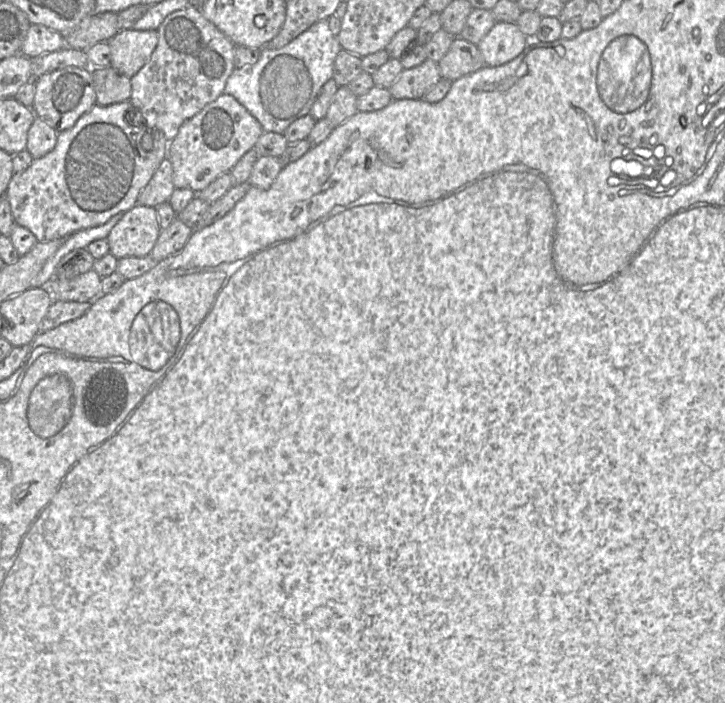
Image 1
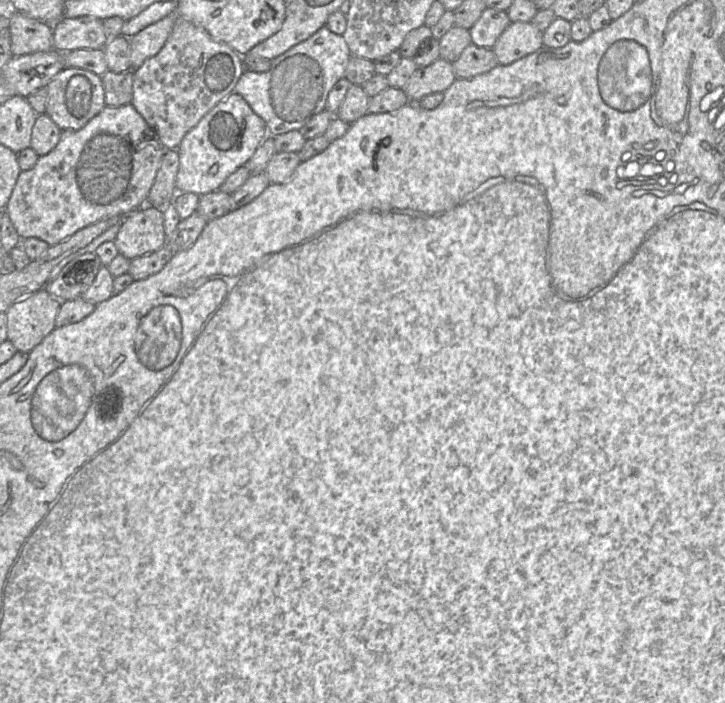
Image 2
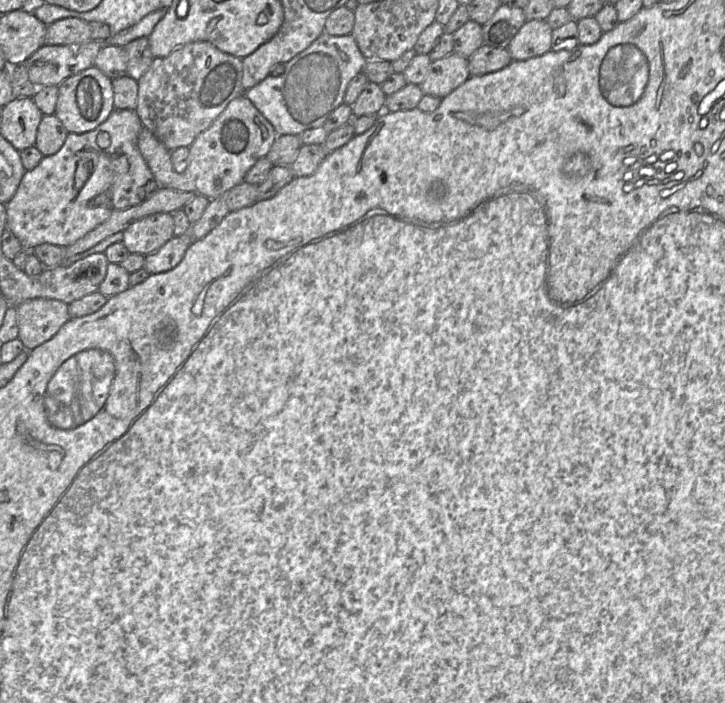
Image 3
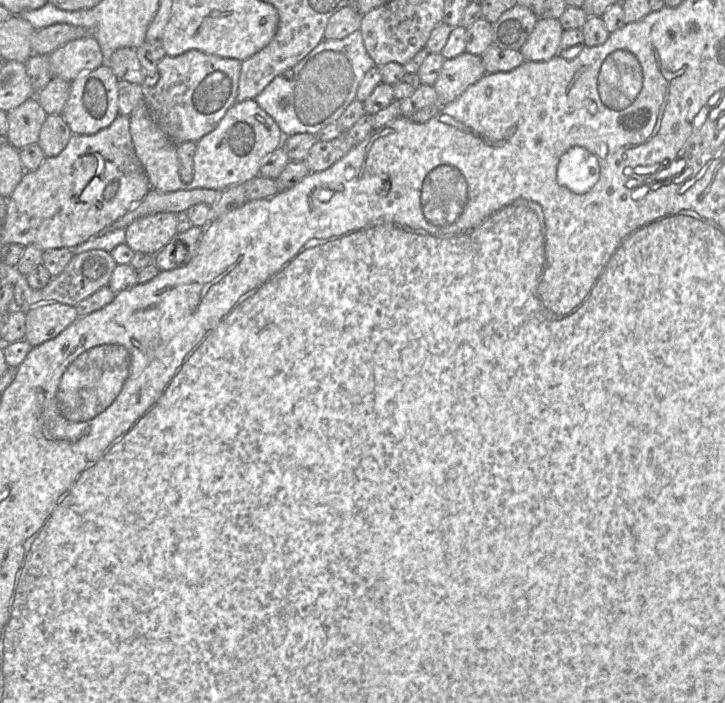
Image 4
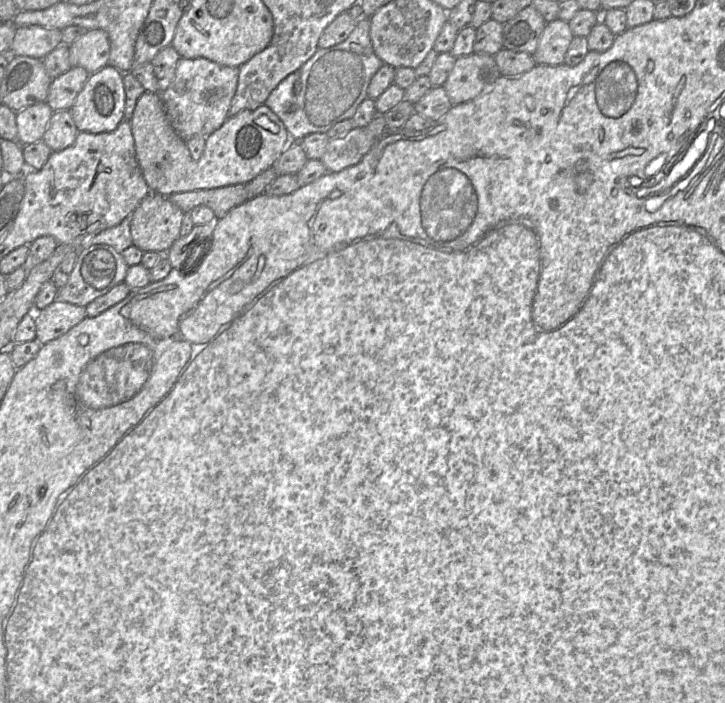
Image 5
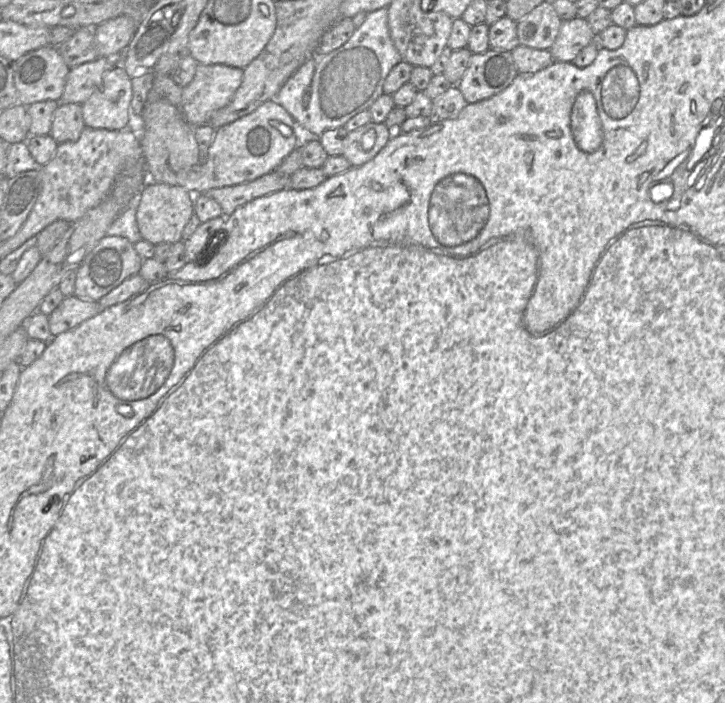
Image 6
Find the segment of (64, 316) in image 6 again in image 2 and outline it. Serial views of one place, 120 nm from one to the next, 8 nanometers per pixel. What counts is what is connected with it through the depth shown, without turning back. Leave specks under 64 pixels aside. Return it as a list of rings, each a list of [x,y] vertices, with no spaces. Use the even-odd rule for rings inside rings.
[[[45,288],[13,303],[6,311],[7,339],[17,351],[30,352],[56,328],[55,320],[60,306],[61,301]]]

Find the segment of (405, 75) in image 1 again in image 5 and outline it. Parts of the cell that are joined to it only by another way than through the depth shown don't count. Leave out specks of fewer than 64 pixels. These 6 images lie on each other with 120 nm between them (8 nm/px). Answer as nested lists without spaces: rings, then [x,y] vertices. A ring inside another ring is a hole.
[[[472,53],[457,58],[442,85],[452,103],[457,105],[475,99],[501,77],[494,55]]]

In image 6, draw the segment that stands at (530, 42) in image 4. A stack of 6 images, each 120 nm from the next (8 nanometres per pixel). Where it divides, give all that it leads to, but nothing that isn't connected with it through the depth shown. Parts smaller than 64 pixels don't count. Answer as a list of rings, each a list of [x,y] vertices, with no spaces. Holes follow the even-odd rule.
[[[575,17],[562,20],[557,37],[549,51],[554,61],[572,62],[579,51],[593,41],[597,42],[597,36],[586,19]]]

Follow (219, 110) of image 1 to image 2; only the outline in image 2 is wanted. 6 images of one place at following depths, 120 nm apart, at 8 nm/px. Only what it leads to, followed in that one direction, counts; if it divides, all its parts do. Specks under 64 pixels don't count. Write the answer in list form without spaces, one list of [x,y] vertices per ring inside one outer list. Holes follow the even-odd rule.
[[[234,92],[229,94],[185,134],[176,149],[179,155],[176,191],[202,196],[219,190],[225,179],[252,157],[267,136],[266,123],[245,99]]]

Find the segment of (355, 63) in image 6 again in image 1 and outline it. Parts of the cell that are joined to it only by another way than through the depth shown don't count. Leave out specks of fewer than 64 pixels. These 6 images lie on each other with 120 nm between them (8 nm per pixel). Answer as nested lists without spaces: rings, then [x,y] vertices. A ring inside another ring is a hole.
[[[323,19],[280,49],[261,48],[256,63],[234,69],[223,92],[242,104],[259,121],[263,132],[283,134],[291,123],[310,113],[321,88],[333,78],[334,62],[341,49],[337,36],[333,35],[329,28],[328,19]]]

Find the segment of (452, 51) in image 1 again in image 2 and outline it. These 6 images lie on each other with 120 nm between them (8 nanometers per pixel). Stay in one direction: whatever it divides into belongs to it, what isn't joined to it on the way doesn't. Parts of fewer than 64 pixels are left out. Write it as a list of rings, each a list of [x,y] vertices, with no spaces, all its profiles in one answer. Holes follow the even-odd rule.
[[[474,44],[467,46],[459,58],[452,62],[457,79],[472,78],[486,73],[498,64],[497,57],[492,49]]]

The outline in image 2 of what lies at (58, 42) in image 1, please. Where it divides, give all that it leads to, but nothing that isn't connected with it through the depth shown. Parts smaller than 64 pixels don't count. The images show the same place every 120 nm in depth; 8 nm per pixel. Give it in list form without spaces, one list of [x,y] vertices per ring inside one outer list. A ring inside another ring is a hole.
[[[18,11],[10,12],[10,36],[13,56],[54,48],[52,25]]]

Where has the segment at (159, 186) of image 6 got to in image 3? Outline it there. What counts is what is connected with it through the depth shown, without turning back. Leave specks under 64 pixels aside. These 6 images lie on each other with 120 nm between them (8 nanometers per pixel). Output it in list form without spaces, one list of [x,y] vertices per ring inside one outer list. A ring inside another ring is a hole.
[[[171,213],[151,214],[131,223],[123,232],[122,243],[129,253],[146,256],[174,237],[174,219]]]

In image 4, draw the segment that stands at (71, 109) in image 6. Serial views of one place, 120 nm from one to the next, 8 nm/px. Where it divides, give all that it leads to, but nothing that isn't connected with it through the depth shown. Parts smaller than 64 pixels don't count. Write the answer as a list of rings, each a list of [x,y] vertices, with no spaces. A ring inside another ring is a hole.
[[[48,115],[41,127],[37,144],[47,158],[55,157],[65,149],[71,136],[72,131],[62,115]]]

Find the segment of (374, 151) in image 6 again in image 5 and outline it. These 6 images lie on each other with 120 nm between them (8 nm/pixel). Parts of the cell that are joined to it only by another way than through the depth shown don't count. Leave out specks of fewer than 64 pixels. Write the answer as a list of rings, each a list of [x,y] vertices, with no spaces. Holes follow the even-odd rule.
[[[365,127],[353,128],[345,136],[330,139],[320,158],[327,172],[338,172],[355,165],[370,151],[375,139]]]

